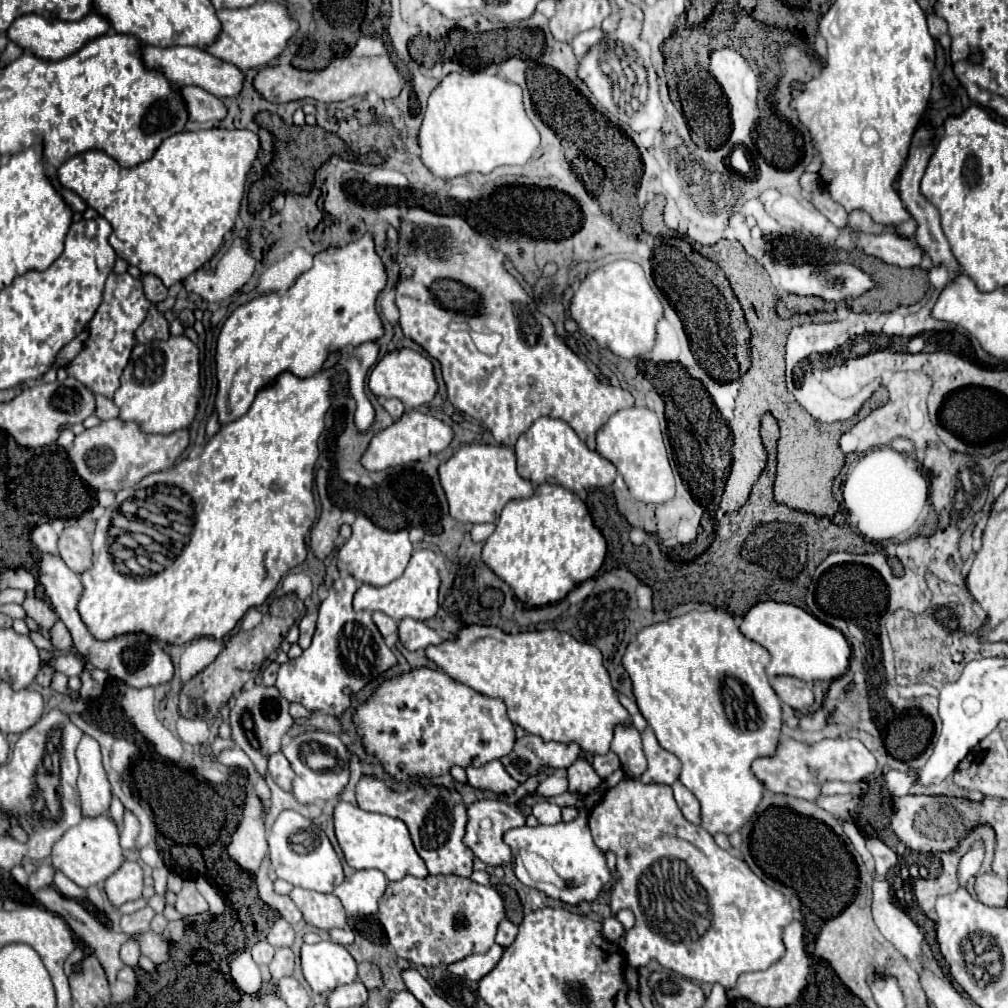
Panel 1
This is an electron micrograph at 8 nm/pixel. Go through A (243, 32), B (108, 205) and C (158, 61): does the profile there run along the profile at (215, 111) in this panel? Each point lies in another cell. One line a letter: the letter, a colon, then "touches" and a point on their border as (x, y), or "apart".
A: apart
B: touches (208, 129)
C: touches (202, 89)

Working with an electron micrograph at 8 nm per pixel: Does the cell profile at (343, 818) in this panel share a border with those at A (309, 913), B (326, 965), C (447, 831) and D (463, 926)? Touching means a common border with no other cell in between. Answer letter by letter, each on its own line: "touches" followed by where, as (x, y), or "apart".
A: apart
B: apart
C: touches (404, 825)
D: touches (407, 875)

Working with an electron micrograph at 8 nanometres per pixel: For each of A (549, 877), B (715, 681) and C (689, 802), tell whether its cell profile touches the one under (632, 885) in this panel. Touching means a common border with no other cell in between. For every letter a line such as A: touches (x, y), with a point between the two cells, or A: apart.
A: touches (590, 831)
B: touches (666, 750)
C: touches (679, 807)

